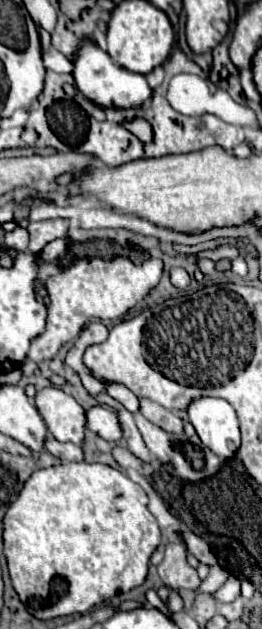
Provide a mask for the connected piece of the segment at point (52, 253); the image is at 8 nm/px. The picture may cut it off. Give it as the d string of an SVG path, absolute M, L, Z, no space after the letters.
M63 236L63 238L57 238L57 240L53 240L53 242L49 242L47 246L45 246L45 250L37 256L37 260L43 264L43 262L55 262L57 258L61 258L65 252L67 252L67 244L71 242L71 238L67 238L67 236Z

